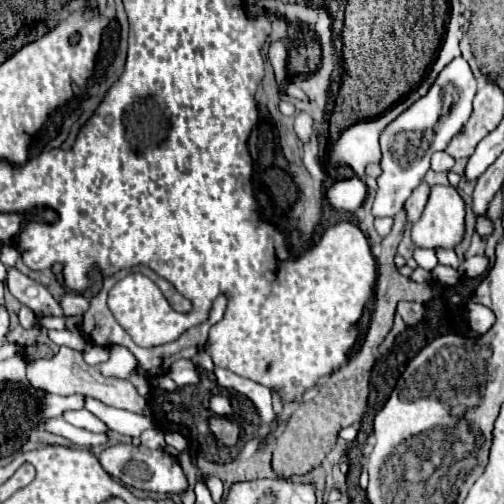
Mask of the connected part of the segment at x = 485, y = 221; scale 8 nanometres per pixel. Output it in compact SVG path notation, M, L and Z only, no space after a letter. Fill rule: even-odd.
M487 213L479 215L477 219L477 233L481 239L487 239L489 235L493 235L493 221L487 217Z

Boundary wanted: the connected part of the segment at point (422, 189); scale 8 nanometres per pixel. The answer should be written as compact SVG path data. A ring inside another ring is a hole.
M423 181L423 183L411 193L411 197L407 199L405 209L407 209L407 217L409 217L411 223L415 223L415 221L421 217L423 207L427 205L427 195L429 195L429 193L431 193L431 185L429 185L427 181Z

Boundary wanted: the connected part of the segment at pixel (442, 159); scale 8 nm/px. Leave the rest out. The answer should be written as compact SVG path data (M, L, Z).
M435 153L431 159L431 169L433 171L449 171L455 165L455 159L447 153Z

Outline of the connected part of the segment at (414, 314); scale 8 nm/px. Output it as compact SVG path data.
M400 301L399 305L397 305L397 313L403 317L403 321L409 327L415 327L415 325L419 325L423 321L425 307L417 305L417 303L411 303L411 301Z

